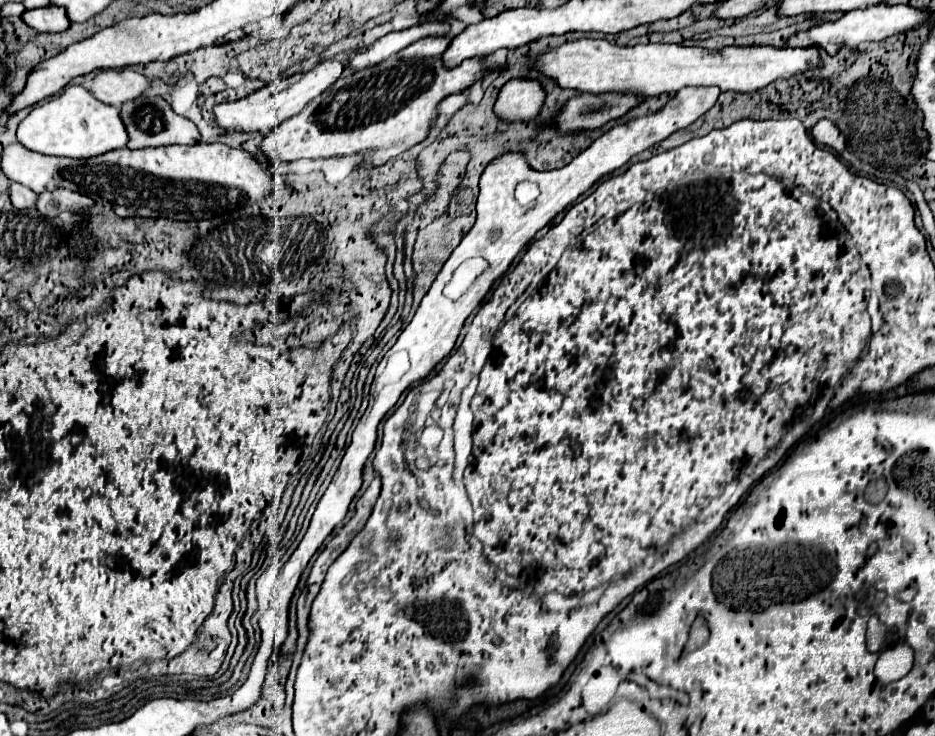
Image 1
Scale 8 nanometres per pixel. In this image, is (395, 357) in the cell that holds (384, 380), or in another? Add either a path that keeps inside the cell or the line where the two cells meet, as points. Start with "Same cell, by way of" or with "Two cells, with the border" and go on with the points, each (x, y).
Same cell, by way of (395, 369)

